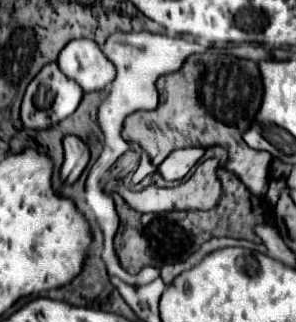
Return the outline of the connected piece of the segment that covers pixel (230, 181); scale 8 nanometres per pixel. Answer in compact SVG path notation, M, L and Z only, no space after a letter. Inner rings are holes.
M213 147L207 151L207 157L217 157L219 159L219 177L223 181L223 197L219 201L217 207L213 207L211 211L173 211L173 213L155 213L155 215L141 215L137 211L133 211L133 217L121 217L121 229L115 235L115 251L121 259L121 265L129 271L129 273L139 273L143 267L153 265L153 267L163 267L163 263L167 263L167 245L169 245L169 265L177 263L185 257L189 257L191 253L195 253L205 241L213 239L213 237L237 237L243 239L247 237L247 241L255 241L261 243L261 239L255 235L255 227L261 223L267 223L267 219L271 217L271 207L267 209L267 199L263 197L255 197L251 195L251 191L243 185L243 181L239 181L239 177L235 173L229 173L225 169L225 161L227 161L227 151L223 147Z

